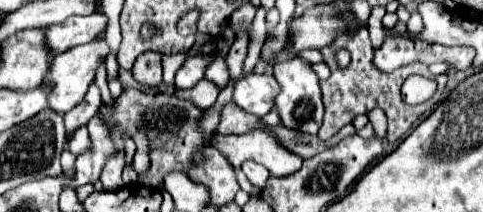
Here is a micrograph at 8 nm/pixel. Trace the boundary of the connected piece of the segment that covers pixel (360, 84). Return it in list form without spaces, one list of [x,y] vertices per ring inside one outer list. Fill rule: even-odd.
[[[361,29],[361,33],[357,33],[357,37],[349,37],[341,43],[333,43],[329,45],[329,49],[321,49],[323,57],[325,57],[325,63],[329,65],[331,69],[331,77],[327,81],[321,81],[321,91],[323,91],[323,105],[325,105],[325,119],[323,119],[323,125],[319,129],[319,137],[323,141],[327,141],[329,137],[333,137],[343,125],[351,123],[355,115],[359,113],[367,113],[371,111],[373,107],[381,107],[389,119],[389,131],[387,131],[387,139],[389,143],[395,143],[401,135],[405,135],[411,125],[429,109],[433,109],[439,101],[441,101],[441,95],[443,95],[443,89],[445,89],[445,83],[447,83],[447,75],[431,75],[427,65],[423,63],[411,63],[407,67],[401,67],[397,69],[395,73],[381,73],[377,71],[373,65],[371,65],[371,59],[373,59],[373,49],[371,49],[371,41],[369,41],[369,33],[367,29]],[[339,49],[347,49],[351,53],[351,65],[341,69],[335,61],[335,53]],[[413,73],[419,73],[419,75],[425,75],[425,77],[431,77],[439,83],[439,91],[433,99],[425,101],[423,105],[407,105],[407,113],[405,113],[405,103],[403,103],[403,97],[401,97],[401,85],[403,81],[413,75]]]

